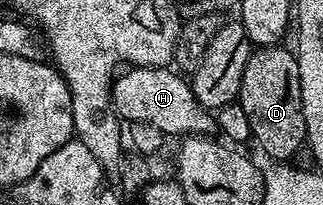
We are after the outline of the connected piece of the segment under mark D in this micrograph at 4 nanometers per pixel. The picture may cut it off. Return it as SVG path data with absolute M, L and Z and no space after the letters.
M282 45L256 49L245 64L237 101L249 116L252 139L268 154L271 160L291 160L307 140L307 125L301 104L301 76L299 59L294 53L282 50Z

